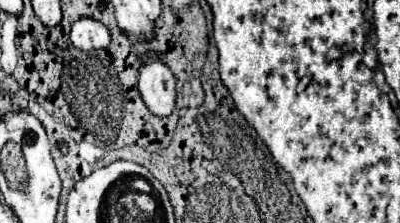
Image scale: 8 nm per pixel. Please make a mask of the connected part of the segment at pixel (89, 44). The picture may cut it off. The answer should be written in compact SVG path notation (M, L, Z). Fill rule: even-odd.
M79 19L73 23L71 41L81 51L93 51L93 49L107 47L111 37L109 37L109 31L105 25L97 23L93 19Z

